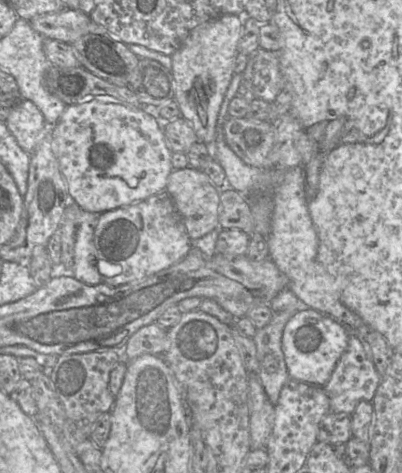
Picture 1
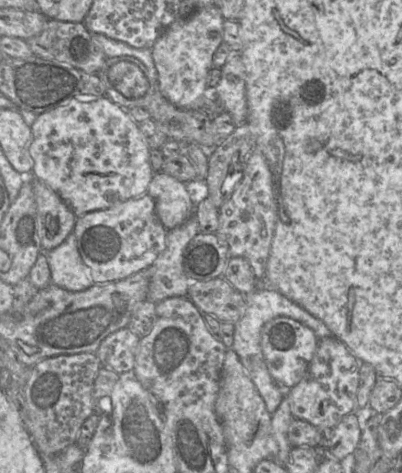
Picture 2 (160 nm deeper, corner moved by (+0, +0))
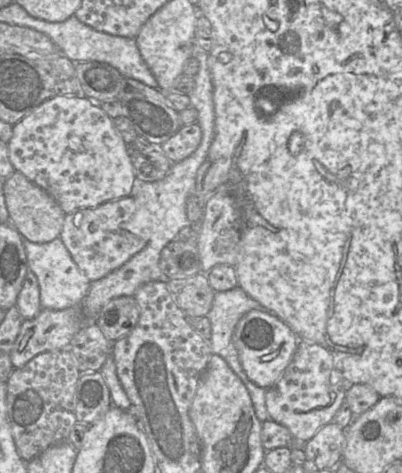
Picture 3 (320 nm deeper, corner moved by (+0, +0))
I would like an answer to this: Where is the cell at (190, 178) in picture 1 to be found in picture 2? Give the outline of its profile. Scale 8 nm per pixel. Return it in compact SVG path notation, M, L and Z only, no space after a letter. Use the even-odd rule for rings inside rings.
M155 172L148 188L157 215L166 229L172 229L185 222L193 213L195 205L184 182L164 172Z

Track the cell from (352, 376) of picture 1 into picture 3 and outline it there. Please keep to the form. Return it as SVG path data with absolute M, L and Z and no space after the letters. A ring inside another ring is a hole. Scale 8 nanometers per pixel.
M300 341L280 378L266 389L266 408L271 420L291 432L294 443L304 444L333 418L345 402L349 382L340 362L326 347L309 341Z

